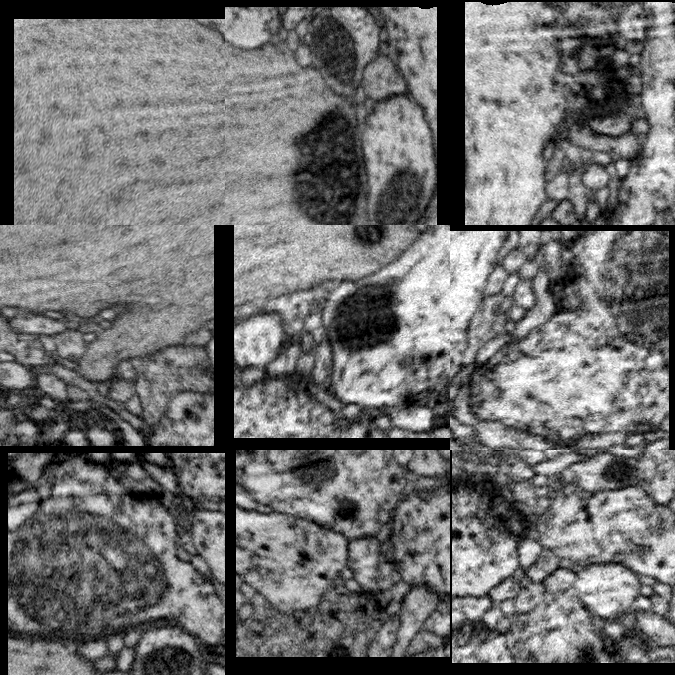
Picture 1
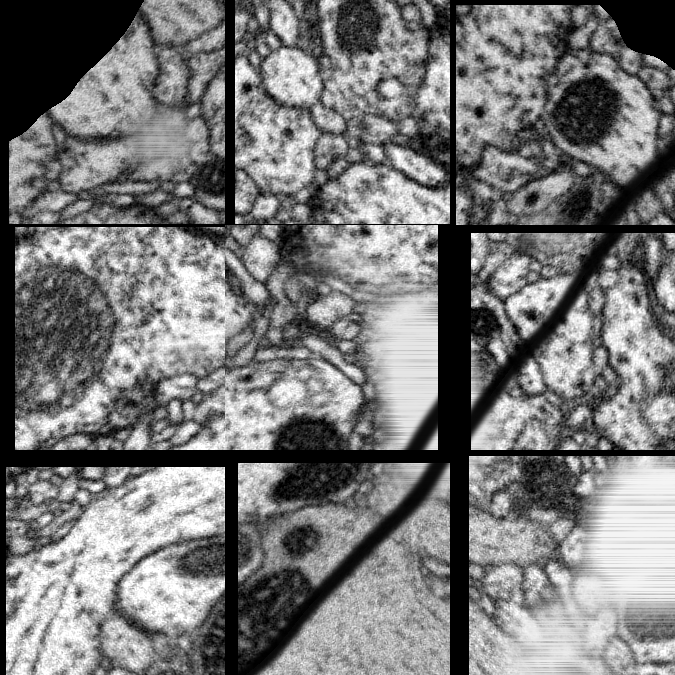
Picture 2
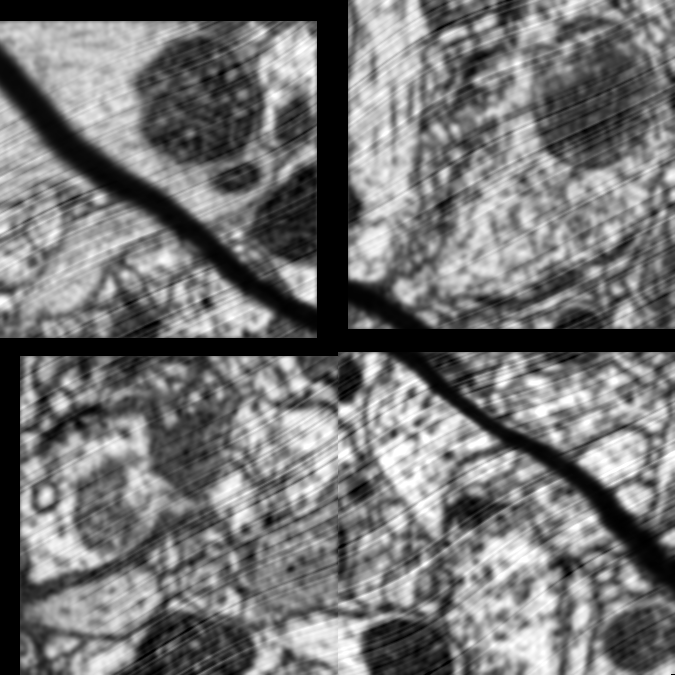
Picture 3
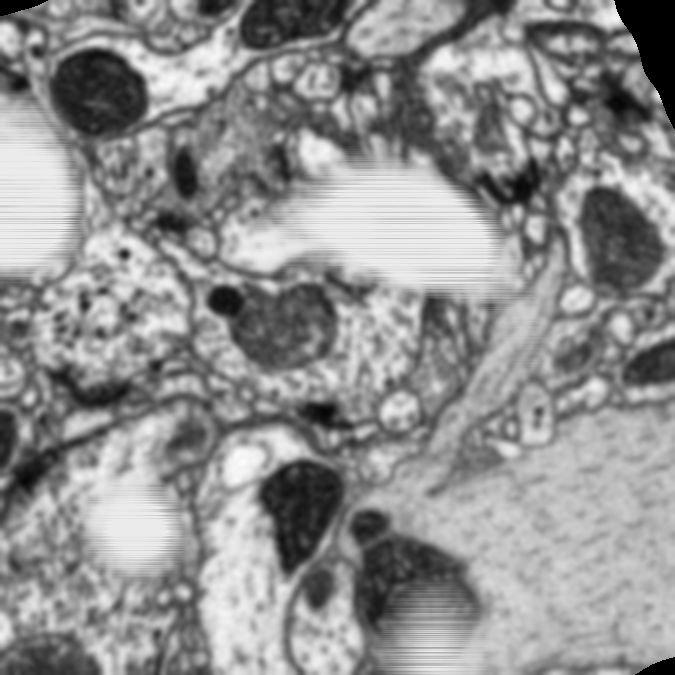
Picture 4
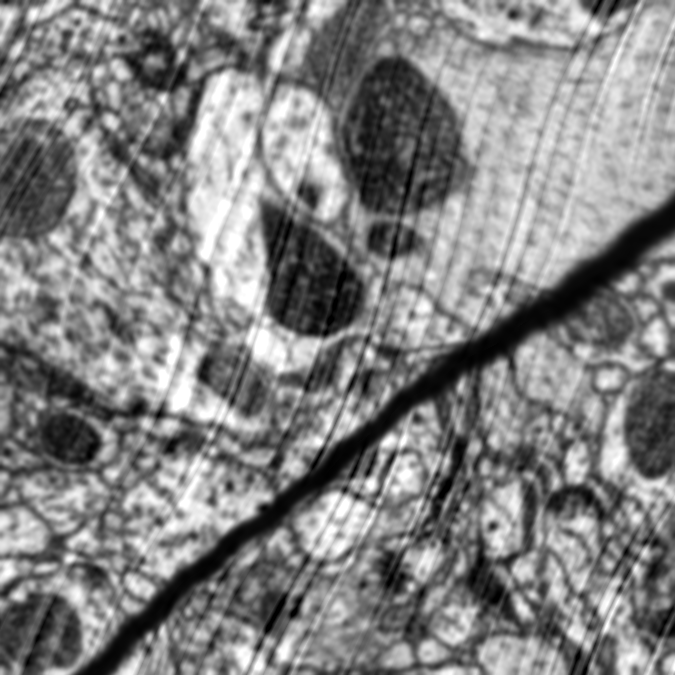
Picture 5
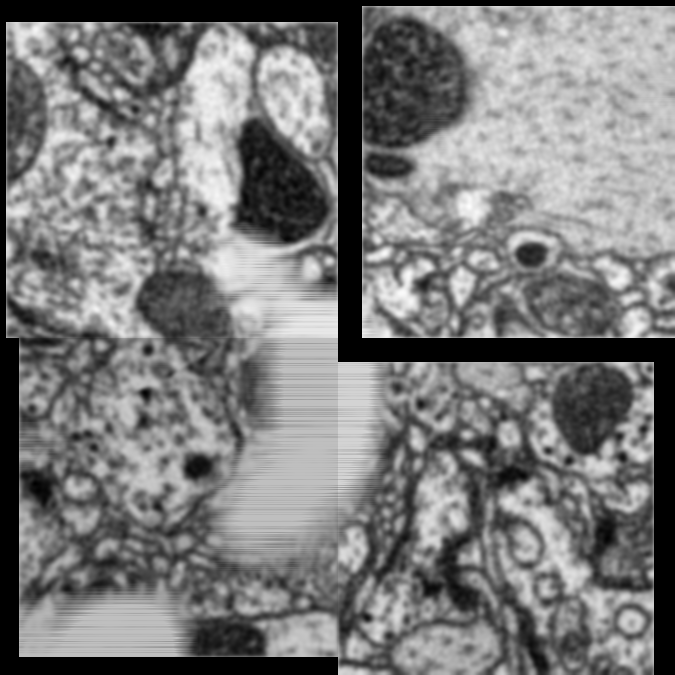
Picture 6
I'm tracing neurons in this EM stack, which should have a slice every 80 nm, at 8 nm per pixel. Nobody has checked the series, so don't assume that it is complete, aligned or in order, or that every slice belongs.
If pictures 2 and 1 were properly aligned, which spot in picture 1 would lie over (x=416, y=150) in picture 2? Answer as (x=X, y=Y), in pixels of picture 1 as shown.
(x=486, y=619)

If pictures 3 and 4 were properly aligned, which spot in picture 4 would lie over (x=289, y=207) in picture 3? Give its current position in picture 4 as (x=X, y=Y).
(x=313, y=506)

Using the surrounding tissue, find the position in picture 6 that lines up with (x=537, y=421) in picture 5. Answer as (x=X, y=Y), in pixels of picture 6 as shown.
(x=470, y=399)

